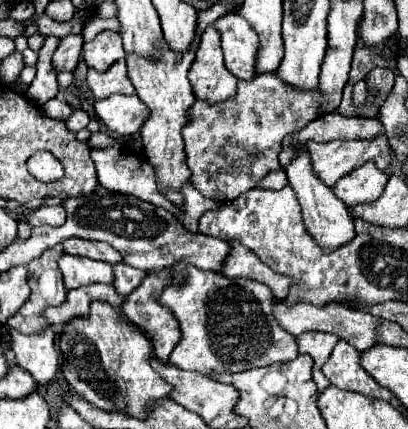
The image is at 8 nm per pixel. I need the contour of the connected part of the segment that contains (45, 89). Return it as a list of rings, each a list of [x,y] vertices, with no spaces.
[[[46,36],[40,52],[38,52],[38,64],[36,64],[36,78],[34,82],[30,84],[28,88],[28,98],[42,106],[46,100],[54,98],[56,92],[58,92],[58,82],[56,82],[56,74],[54,74],[54,68],[50,64],[52,60],[52,54],[54,50],[58,48],[58,38],[54,36]]]

